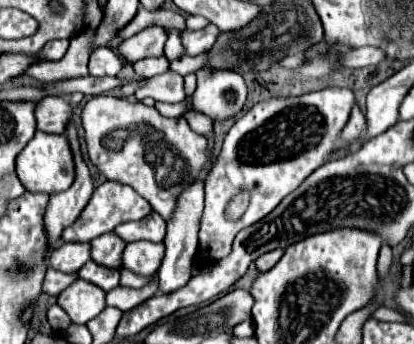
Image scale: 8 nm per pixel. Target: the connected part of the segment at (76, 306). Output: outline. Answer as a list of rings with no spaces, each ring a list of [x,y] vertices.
[[[76,279],[58,295],[58,305],[70,315],[72,323],[84,325],[104,311],[106,291],[102,291],[94,283]]]

